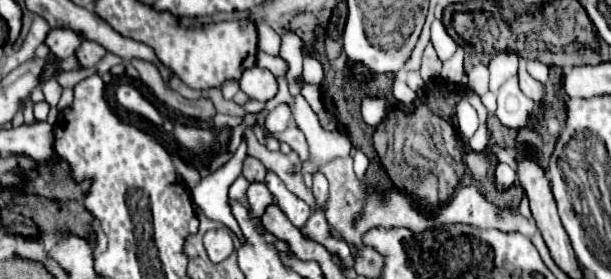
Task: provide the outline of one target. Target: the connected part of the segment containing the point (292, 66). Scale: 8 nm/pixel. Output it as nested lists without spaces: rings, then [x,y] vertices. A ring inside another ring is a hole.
[[[289,32],[281,36],[281,58],[289,62],[289,72],[287,72],[287,82],[295,84],[295,80],[301,76],[301,62],[303,62],[303,42],[297,34]]]

